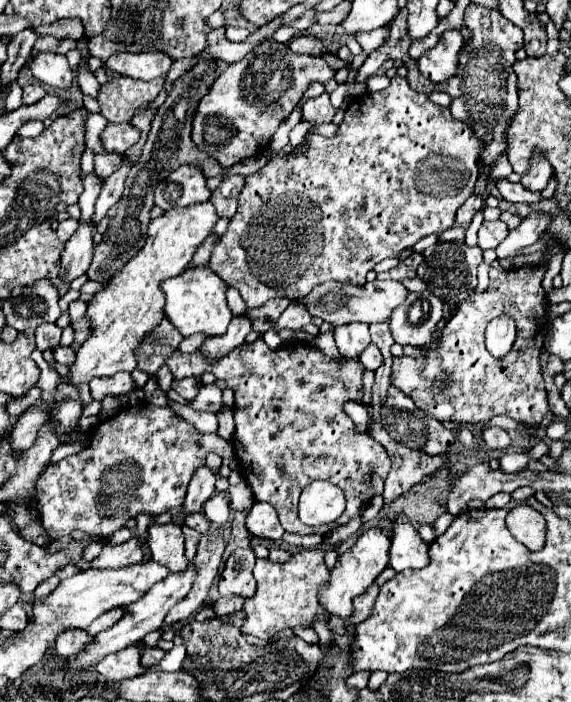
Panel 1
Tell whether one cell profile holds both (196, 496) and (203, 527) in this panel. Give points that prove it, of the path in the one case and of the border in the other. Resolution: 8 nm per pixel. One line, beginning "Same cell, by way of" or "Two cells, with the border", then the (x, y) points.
Two cells, with the border (184, 524), (185, 517), (189, 513), (203, 511)

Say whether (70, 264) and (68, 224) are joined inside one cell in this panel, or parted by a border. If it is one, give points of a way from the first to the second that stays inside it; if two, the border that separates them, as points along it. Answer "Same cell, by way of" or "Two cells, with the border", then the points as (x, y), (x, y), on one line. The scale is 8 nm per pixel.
Two cells, with the border (64, 244), (67, 241), (69, 241), (69, 239), (73, 236), (73, 233), (75, 233), (79, 225)

